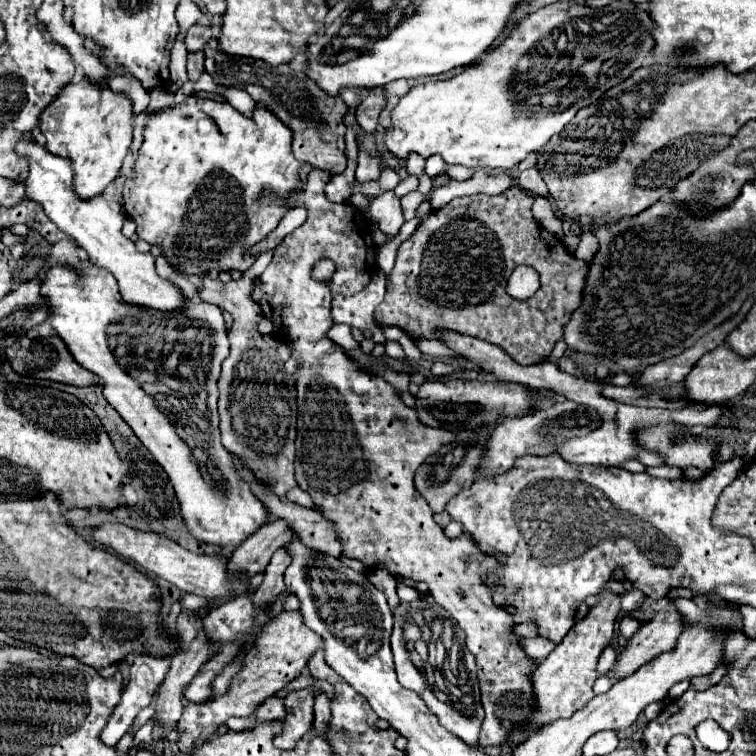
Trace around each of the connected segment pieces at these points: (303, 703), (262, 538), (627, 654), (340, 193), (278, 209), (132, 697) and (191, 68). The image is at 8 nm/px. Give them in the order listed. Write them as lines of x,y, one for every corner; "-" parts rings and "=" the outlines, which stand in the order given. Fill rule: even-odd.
316,685
298,689
298,691
290,691
284,699
284,707
286,707
286,717
284,727
280,729
280,733
276,733
274,737
274,747
278,749
294,749
296,743
312,729
312,719
314,719
314,697
318,695
318,691
322,691
=
284,519
264,523
252,537
244,539
228,561
228,571
248,571
248,577
260,573
270,563
274,551
286,545
296,531
=
670,603
662,611
654,615
648,623
644,623
628,641
626,649
616,659
614,667
606,673
612,679
624,679
638,671
644,663
648,663
654,655
660,655
676,645
676,639
682,631
682,615
676,605
=
348,161
348,167
344,169
344,173
340,175
332,175
332,179
326,183
326,197
328,201
332,203
342,203
350,197
350,191
352,191
352,185
354,185
354,169
356,169
356,161
=
188,97
184,103
170,107
166,111
160,111
152,117
148,117
148,123
144,127
144,143
138,151
138,159
132,165
132,175
126,179
124,183
124,191
122,191
122,201
124,201
124,211
128,213
128,217
136,223
136,235
144,241
148,241
150,245
158,245
162,249
162,255
166,257
166,261
180,273
184,275
206,275
206,273
234,273
234,271
246,271
252,267
252,263
256,261
258,255
252,255
250,249
268,237
268,233
272,233
280,219
286,215
290,207
290,197
292,193
300,191
300,161
292,155
292,131
288,131
288,127
284,127
284,123
280,123
276,119
276,115
268,115
268,111
264,111
264,107
258,107
254,111
254,117
248,119
242,113
238,113
230,103
218,103
212,99
194,99
-
266,193
270,193
270,207
264,207
264,197
=
136,655
130,667
130,683
122,693
116,711
110,715
104,731
100,733
100,741
108,747
114,747
122,735
132,725
136,713
150,705
154,691
168,673
170,659
156,659
152,655
=
192,51
188,53
188,79
196,81
204,71
204,53
202,51

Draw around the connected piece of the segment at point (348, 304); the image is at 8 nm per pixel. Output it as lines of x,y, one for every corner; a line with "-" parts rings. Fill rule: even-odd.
378,269
378,273
372,275
372,281
364,291
356,295
332,295
332,321
334,323
347,324
361,330
372,332
375,344
385,344
387,339
382,330
374,323
374,311
376,305
382,303
386,293
386,275

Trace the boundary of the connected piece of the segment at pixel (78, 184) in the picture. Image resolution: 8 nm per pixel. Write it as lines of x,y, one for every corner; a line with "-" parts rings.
88,79
70,83
56,101
44,111
40,131
48,139
46,149
52,155
72,161
74,193
80,199
92,199
112,183
122,167
122,159
132,143
132,103
128,97
108,87
92,87

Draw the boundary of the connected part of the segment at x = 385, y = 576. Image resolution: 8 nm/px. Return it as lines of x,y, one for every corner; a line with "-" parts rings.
374,569
368,577
372,579
374,587
380,589
380,591
386,595
388,605
390,605
392,609
396,609
398,603
400,603
400,599
398,599
398,595
396,595
396,579
392,579
392,575
388,573
388,569

